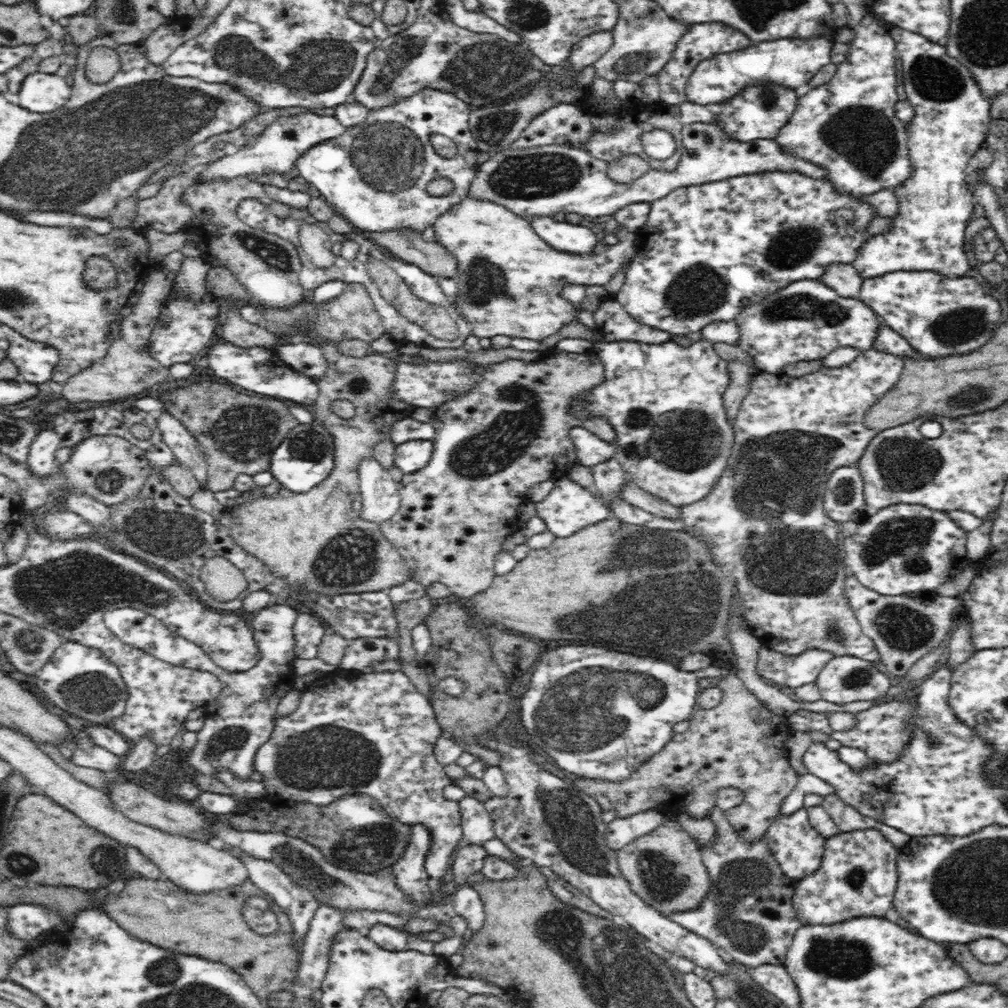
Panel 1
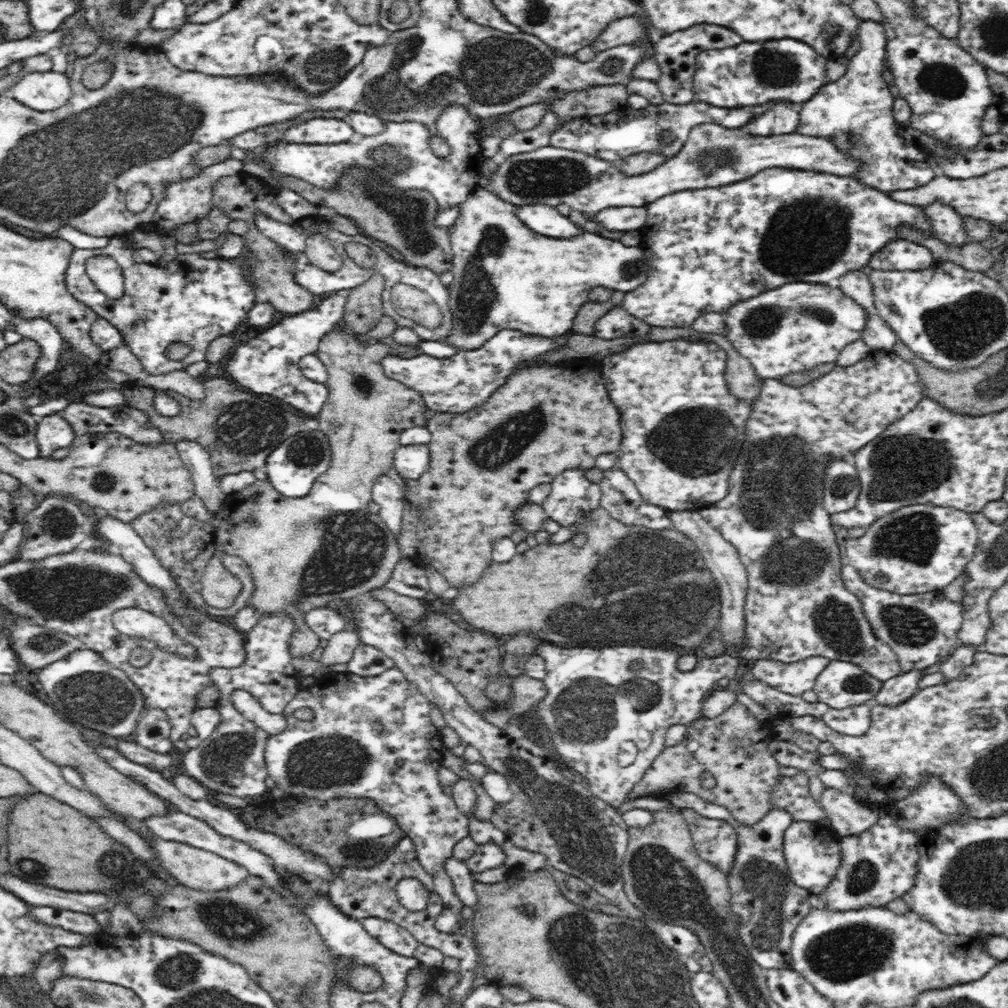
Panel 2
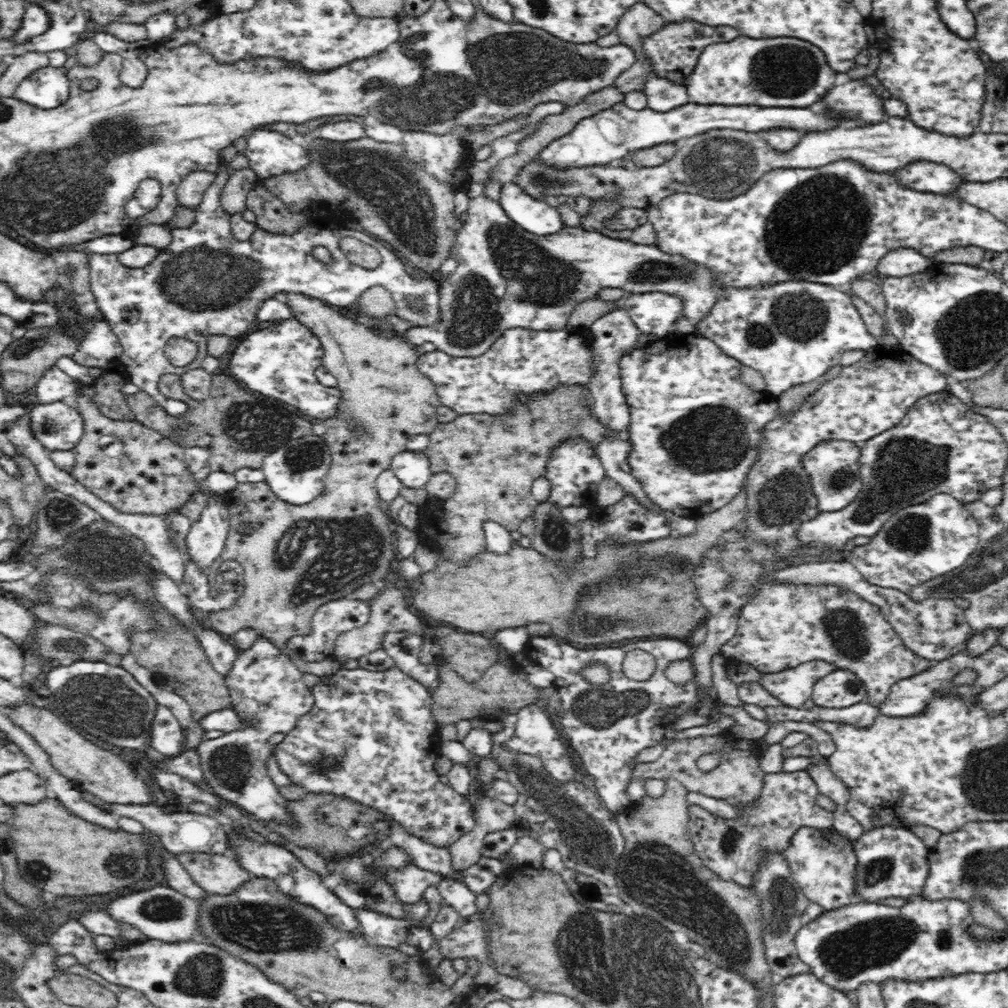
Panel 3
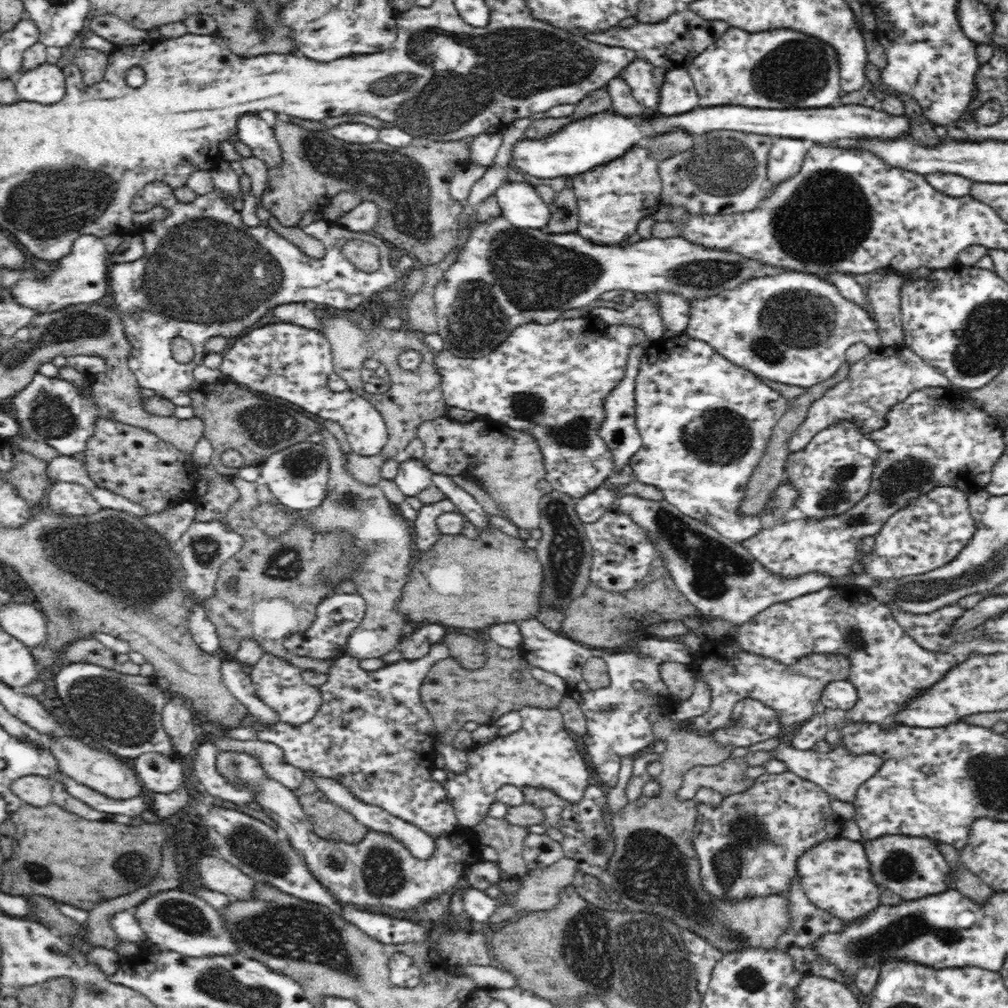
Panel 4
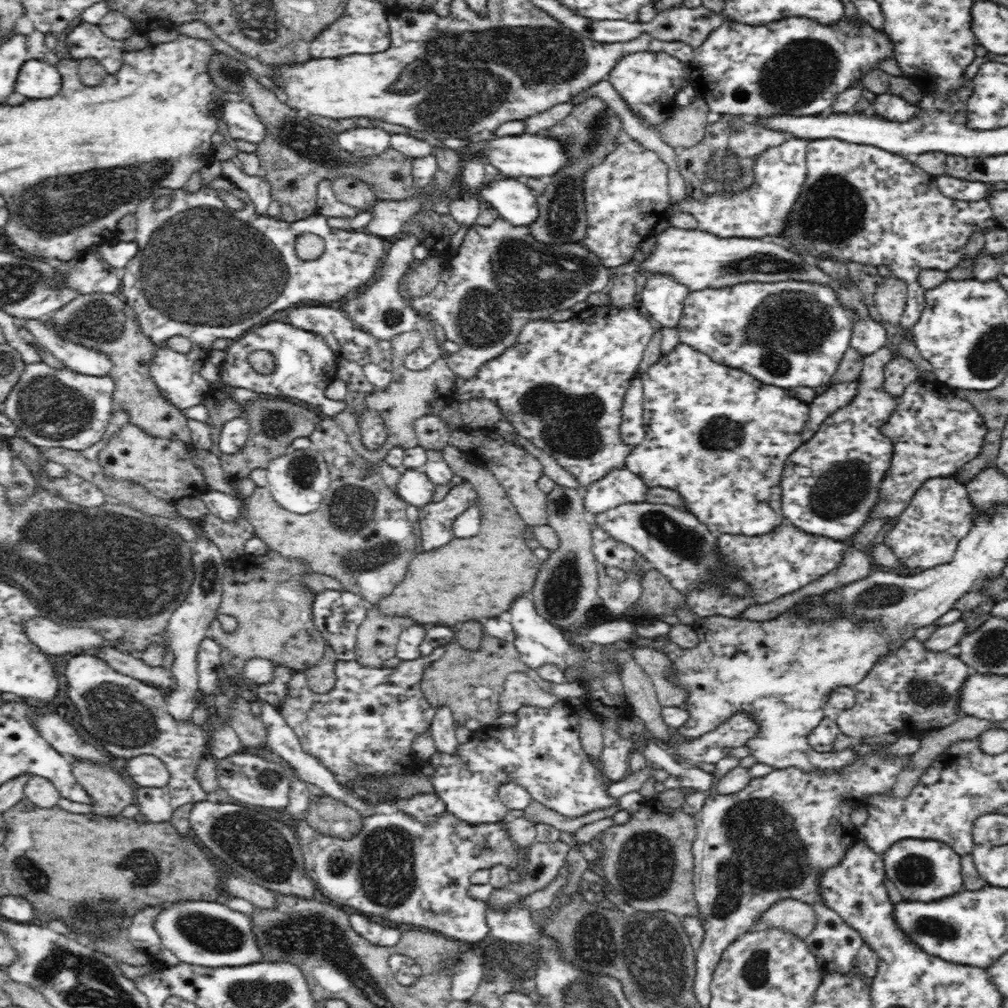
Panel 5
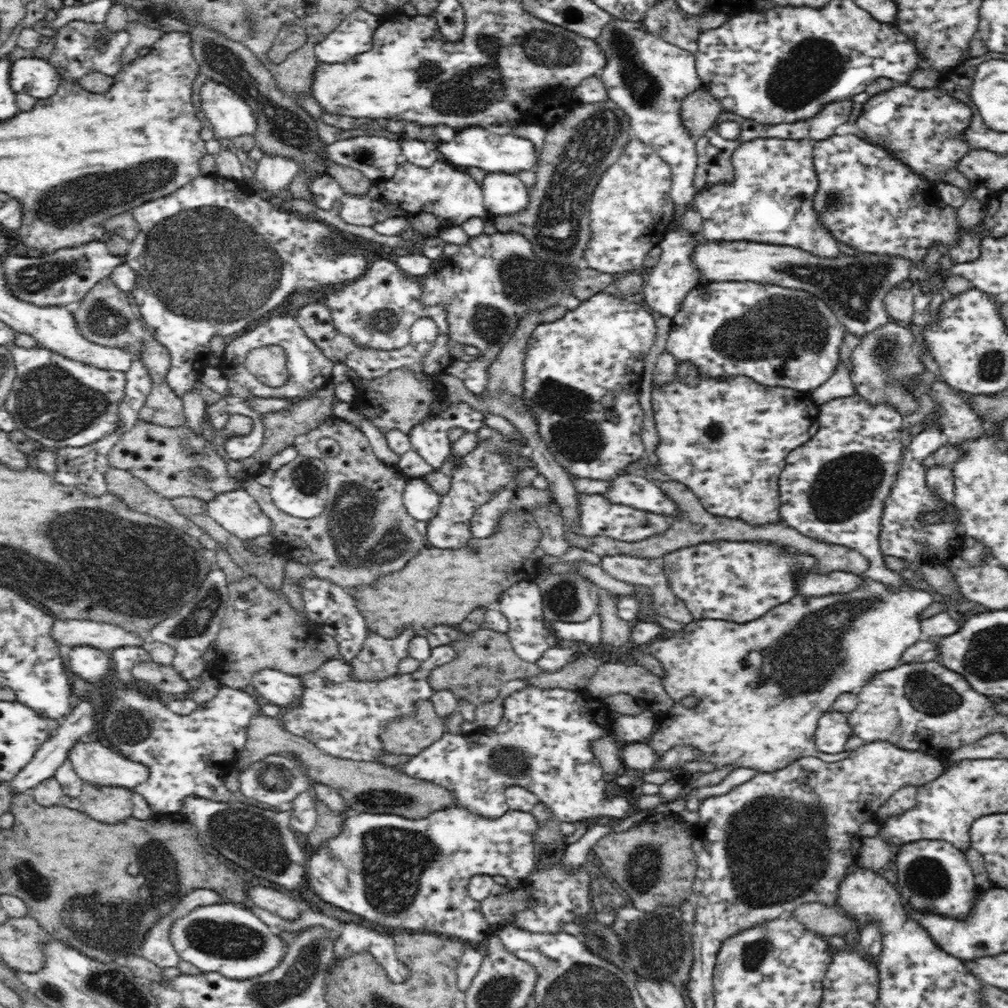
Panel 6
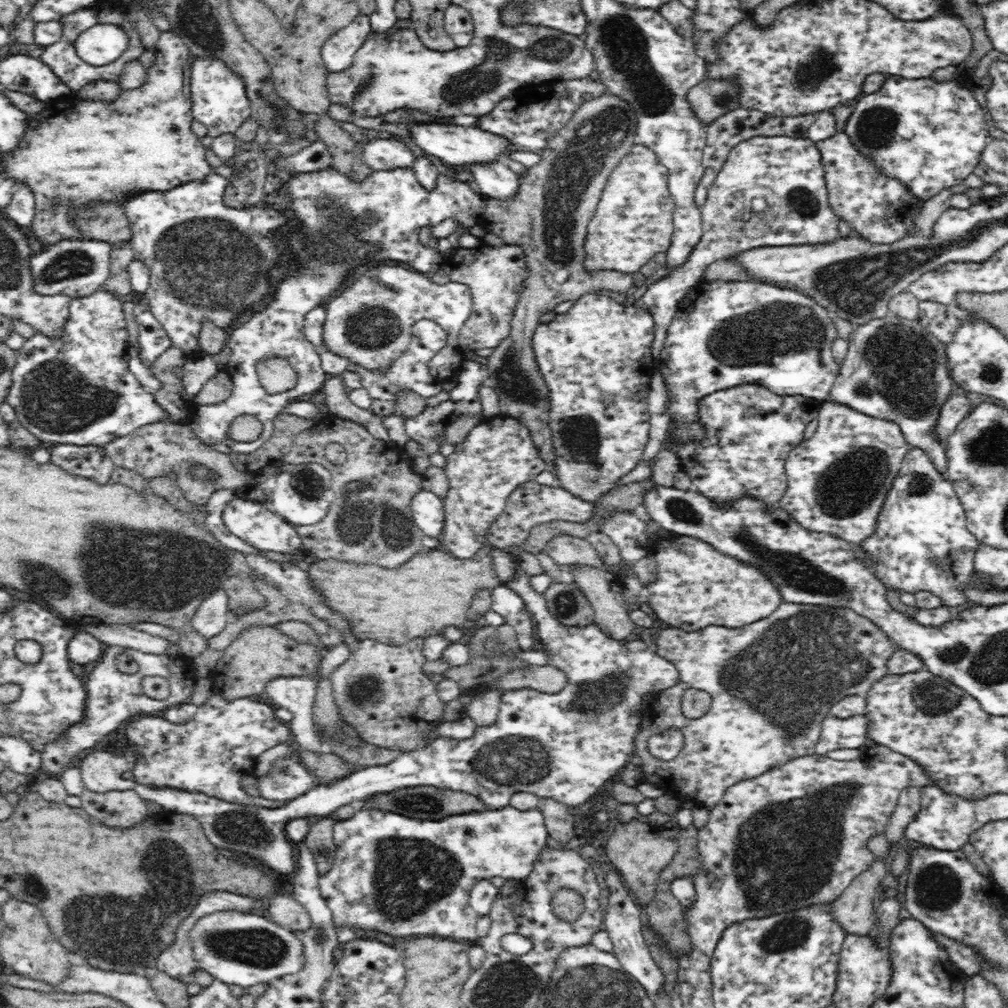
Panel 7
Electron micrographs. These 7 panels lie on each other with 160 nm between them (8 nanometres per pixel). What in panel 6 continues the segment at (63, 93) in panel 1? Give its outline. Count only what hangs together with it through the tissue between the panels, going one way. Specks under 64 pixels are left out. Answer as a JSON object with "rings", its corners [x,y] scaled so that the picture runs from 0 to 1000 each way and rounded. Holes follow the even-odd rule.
{"rings":[[[22,57],[13,62],[10,85],[16,91],[26,91],[34,97],[50,97],[62,77],[55,65],[37,57]]]}

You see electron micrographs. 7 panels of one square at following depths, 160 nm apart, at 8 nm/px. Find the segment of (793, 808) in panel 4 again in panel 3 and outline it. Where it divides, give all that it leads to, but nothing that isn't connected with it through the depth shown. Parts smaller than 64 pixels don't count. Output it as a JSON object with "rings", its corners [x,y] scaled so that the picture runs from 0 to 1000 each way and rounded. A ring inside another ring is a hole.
{"rings":[[[802,765],[760,767],[754,792],[749,799],[734,804],[729,813],[716,813],[698,801],[684,799],[684,824],[689,847],[700,861],[718,874],[744,880],[755,855],[755,844],[768,842],[779,845],[786,827],[802,819],[825,822],[825,806],[810,798],[811,778]]]}

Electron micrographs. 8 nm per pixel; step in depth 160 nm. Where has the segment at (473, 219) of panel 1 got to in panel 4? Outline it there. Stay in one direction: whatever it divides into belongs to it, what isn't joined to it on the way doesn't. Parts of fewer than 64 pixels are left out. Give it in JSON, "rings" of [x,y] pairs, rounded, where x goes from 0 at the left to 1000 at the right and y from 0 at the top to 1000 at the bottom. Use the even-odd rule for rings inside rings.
{"rings":[[[497,212],[474,220],[466,227],[466,234],[453,251],[450,262],[442,268],[431,287],[435,318],[433,330],[438,336],[440,347],[463,356],[482,353],[496,343],[511,325],[524,320],[548,321],[557,315],[560,309],[584,305],[586,300],[603,288],[626,288],[641,293],[671,291],[685,300],[726,288],[732,281],[763,270],[750,258],[734,255],[734,252],[724,249],[704,249],[681,239],[679,235],[638,236],[621,244],[597,244],[587,242],[586,238],[569,230],[542,232],[538,228],[514,226]]]}

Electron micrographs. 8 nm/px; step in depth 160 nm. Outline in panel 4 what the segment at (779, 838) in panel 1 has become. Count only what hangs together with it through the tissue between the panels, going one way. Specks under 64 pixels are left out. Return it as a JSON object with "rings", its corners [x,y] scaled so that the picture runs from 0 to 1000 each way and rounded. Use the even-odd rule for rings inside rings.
{"rings":[[[835,829],[819,831],[796,846],[790,860],[792,876],[802,893],[833,914],[843,916],[855,912],[873,898],[875,883],[865,874],[863,855],[855,835]]]}

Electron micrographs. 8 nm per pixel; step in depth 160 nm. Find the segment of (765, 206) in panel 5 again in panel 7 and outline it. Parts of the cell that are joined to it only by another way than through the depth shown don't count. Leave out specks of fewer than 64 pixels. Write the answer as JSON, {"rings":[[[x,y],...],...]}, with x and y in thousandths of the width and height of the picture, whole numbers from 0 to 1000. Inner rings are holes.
{"rings":[[[748,135],[733,141],[723,151],[718,166],[711,171],[707,184],[701,188],[695,215],[697,233],[684,257],[666,273],[647,281],[634,298],[650,319],[646,349],[651,357],[655,357],[672,301],[694,279],[702,262],[744,246],[821,242],[832,236],[832,218],[821,203],[813,150],[802,137]],[[750,196],[760,200],[760,205],[754,210],[746,205]]]}

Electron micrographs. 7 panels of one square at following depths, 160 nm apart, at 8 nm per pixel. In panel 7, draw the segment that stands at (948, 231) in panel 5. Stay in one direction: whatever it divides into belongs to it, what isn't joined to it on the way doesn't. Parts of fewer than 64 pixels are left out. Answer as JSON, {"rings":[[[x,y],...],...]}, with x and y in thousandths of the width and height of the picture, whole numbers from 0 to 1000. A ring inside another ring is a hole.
{"rings":[[[836,130],[809,141],[817,167],[823,208],[855,237],[865,242],[885,242],[899,233],[913,233],[907,218],[916,208],[917,198],[907,194],[896,181],[874,173],[867,159],[857,155]]]}

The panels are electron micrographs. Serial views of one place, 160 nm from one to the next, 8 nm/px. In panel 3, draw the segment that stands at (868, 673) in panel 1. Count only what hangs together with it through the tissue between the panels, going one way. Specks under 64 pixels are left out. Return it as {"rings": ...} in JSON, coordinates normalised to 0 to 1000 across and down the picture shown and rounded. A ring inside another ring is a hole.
{"rings":[[[828,662],[808,680],[806,694],[819,702],[839,702],[858,694],[860,682],[855,674],[839,663]]]}

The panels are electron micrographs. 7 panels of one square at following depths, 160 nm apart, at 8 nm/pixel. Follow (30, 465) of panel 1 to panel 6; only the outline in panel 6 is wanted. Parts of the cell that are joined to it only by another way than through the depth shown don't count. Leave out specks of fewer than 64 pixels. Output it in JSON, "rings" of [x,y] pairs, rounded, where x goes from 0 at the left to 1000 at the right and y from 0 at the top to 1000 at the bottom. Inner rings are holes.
{"rings":[[[15,341],[10,348],[17,373],[3,406],[14,416],[16,426],[34,437],[40,444],[87,442],[116,425],[126,423],[117,416],[125,382],[124,370],[76,360],[42,343],[36,346]]]}

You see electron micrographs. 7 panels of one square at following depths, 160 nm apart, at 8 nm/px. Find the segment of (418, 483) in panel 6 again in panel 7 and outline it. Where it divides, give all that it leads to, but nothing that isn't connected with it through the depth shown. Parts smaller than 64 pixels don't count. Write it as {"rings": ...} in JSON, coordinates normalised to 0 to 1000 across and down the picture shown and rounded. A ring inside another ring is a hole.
{"rings":[[[417,484],[407,494],[407,507],[410,519],[420,530],[437,535],[441,518],[439,495],[426,486]]]}

